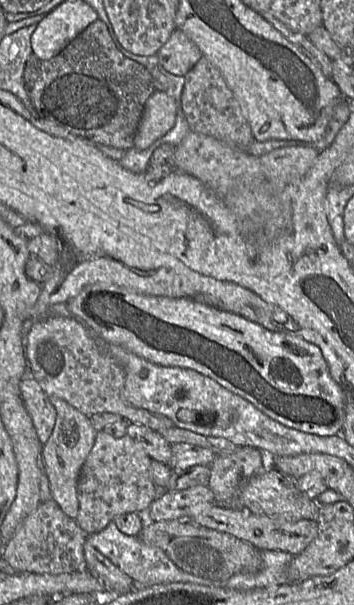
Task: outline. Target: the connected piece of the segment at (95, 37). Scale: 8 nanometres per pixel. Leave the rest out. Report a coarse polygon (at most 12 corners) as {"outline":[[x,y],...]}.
{"outline":[[99,19],[23,80],[35,117],[134,148],[149,71]]}

